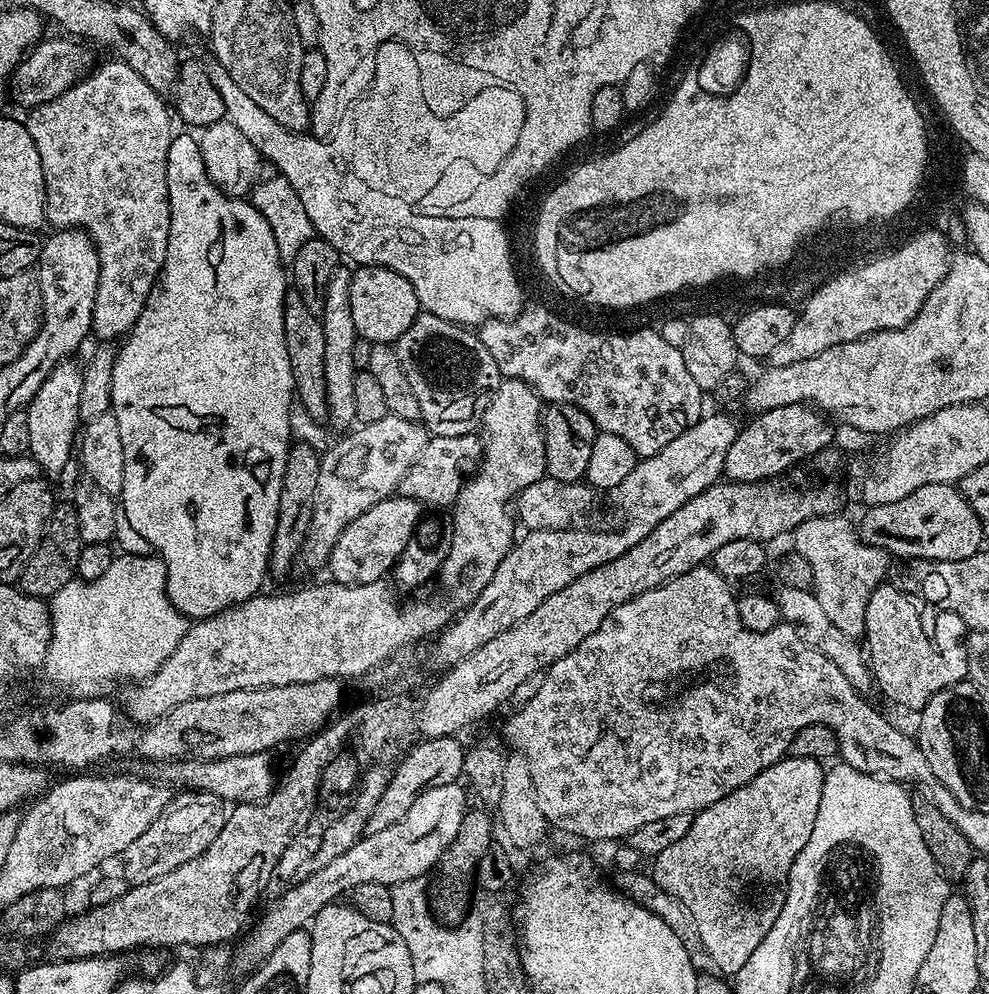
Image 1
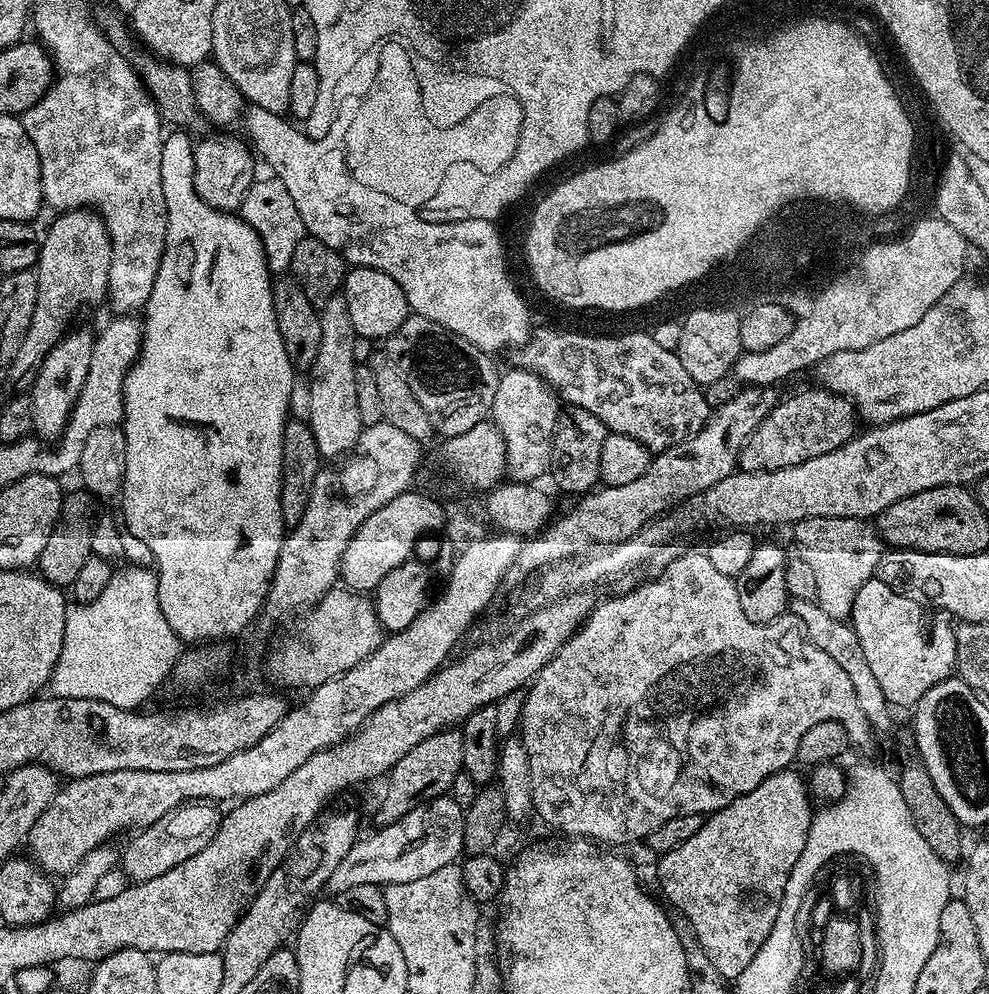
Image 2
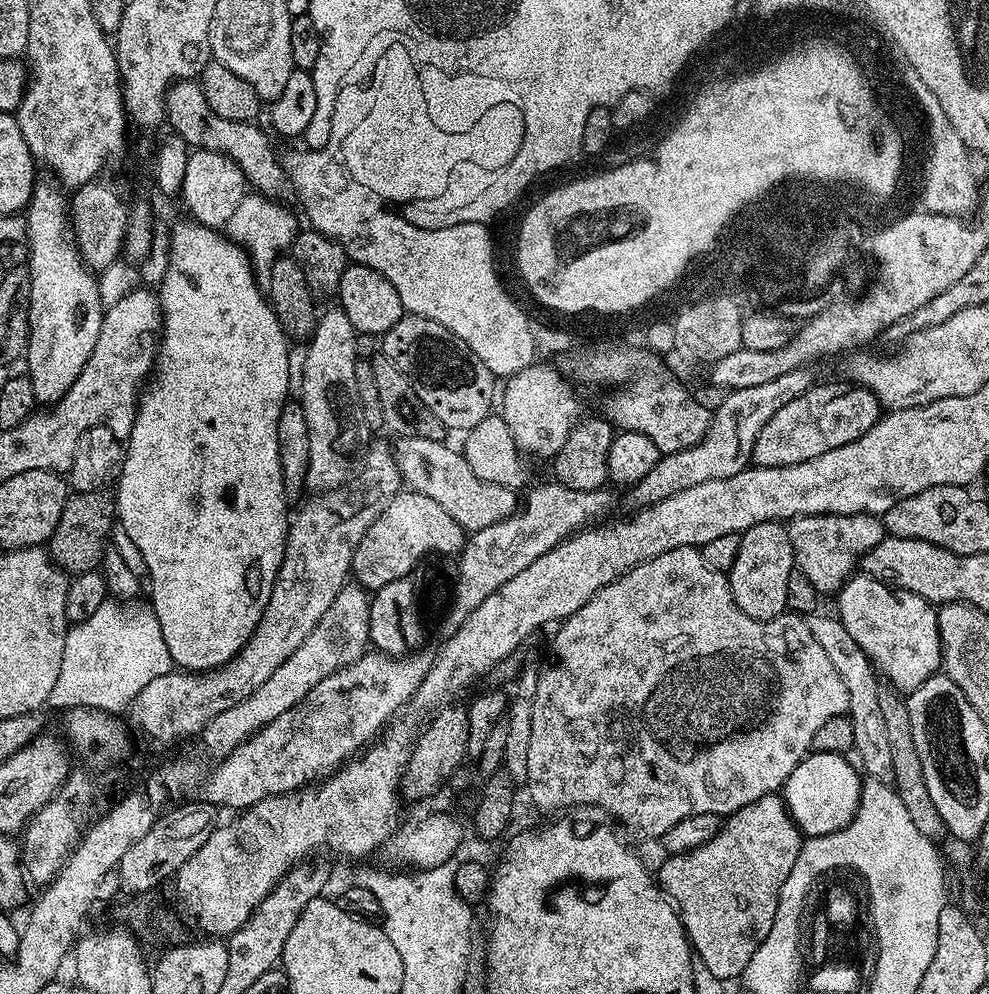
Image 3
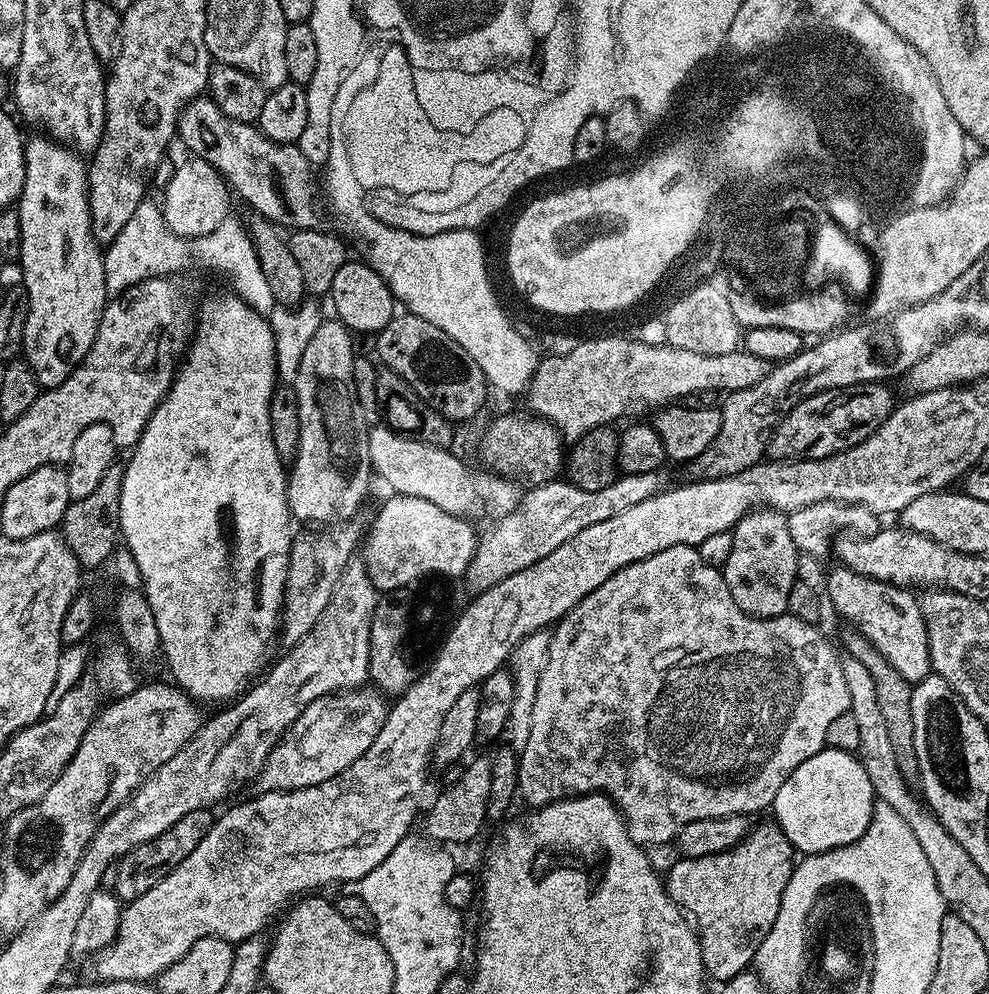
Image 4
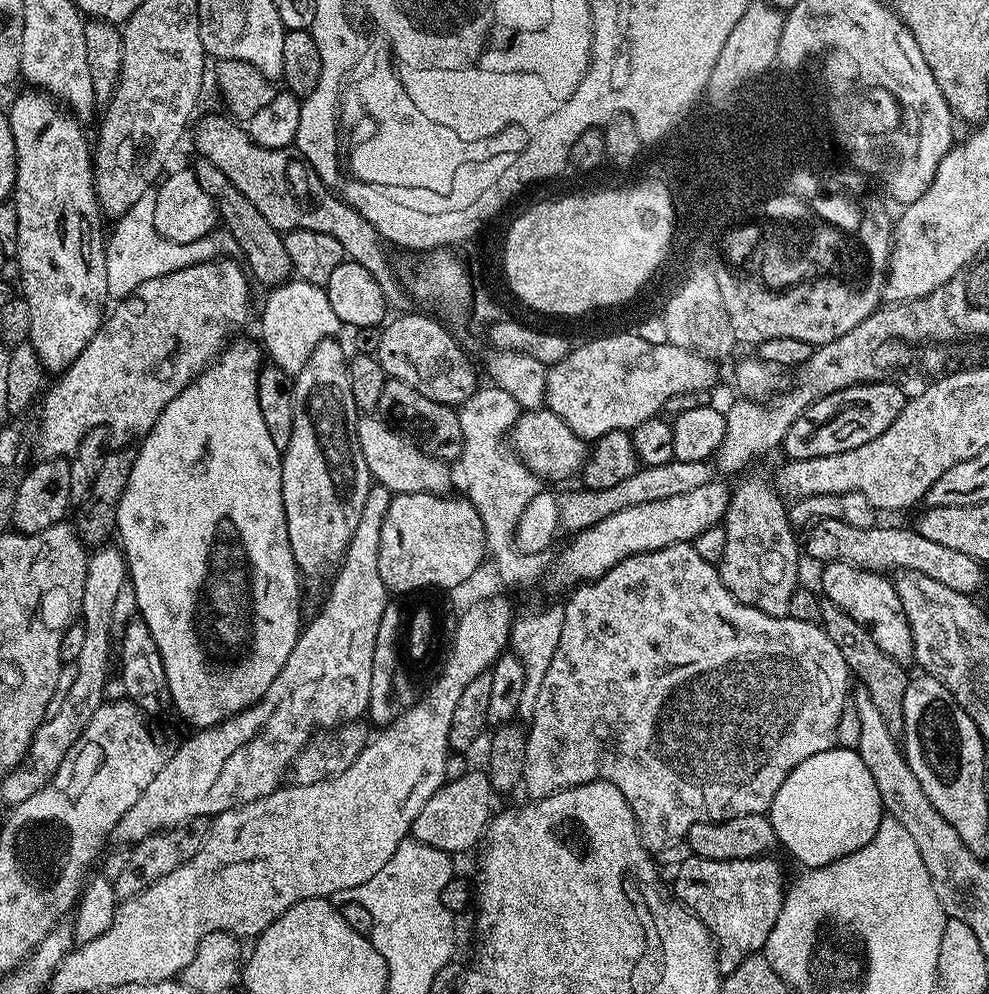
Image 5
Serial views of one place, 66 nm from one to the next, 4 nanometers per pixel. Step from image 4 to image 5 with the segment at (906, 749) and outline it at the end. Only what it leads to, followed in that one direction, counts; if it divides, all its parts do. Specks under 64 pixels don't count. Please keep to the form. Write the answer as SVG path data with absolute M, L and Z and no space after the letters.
M824 598L820 601L820 624L824 633L842 650L842 658L846 662L849 673L853 677L860 679L859 683L870 694L870 702L882 713L882 719L886 726L890 726L890 734L899 737L904 730L904 719L902 718L902 698L906 698L906 686L910 679L905 665L899 660L890 658L886 650L878 647L878 642L870 638L870 634L850 614L846 614L834 602Z

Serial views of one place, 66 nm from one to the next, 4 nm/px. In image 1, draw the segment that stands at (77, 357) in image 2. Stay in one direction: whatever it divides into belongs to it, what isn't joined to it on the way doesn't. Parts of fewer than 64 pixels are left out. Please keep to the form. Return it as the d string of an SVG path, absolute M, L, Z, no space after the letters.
M65 358L54 365L42 386L38 386L38 394L26 409L30 426L30 446L27 455L39 464L41 473L49 477L58 475L67 466L68 459L72 456L72 447L75 444L77 447L78 429L82 424L80 399L84 393L84 372L81 365L79 368L70 361L71 359Z

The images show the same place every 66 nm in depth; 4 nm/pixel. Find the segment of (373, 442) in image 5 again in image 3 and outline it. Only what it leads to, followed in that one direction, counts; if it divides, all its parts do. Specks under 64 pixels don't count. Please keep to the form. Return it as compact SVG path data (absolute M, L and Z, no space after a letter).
M413 436L397 441L394 455L401 481L411 491L426 494L426 498L434 498L434 502L438 502L438 506L442 506L442 510L446 510L446 514L450 514L450 518L454 518L454 522L458 522L465 533L471 534L486 526L494 526L494 522L502 522L517 511L517 489L480 480L478 474L474 474L470 462L466 462L463 451L456 449L455 452L448 442Z

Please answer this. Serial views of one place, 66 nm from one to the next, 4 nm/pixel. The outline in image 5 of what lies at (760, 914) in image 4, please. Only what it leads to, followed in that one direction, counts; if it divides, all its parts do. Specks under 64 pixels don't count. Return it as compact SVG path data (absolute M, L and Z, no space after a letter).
M691 855L675 869L675 899L707 926L716 945L716 963L719 964L721 973L733 972L746 957L757 955L770 938L774 922L778 922L778 914L784 905L786 884L780 881L775 862L768 859L772 858L707 860L701 856Z

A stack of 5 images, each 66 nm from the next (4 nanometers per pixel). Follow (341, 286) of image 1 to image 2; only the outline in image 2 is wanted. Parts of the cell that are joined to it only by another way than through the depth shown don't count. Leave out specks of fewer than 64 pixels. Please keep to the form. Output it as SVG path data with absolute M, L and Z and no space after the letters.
M343 295L330 298L319 309L320 321L322 322L322 346L318 346L316 361L312 363L310 375L312 381L308 384L308 414L306 421L312 428L314 442L318 446L321 457L325 461L332 460L335 456L344 458L351 453L356 446L356 439L364 428L362 418L358 418L358 397L354 391L354 374L356 373L356 362L353 355L354 338L357 336L354 326L350 322L350 310L346 310L346 302Z

